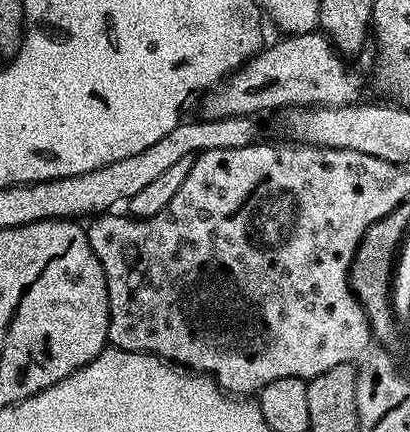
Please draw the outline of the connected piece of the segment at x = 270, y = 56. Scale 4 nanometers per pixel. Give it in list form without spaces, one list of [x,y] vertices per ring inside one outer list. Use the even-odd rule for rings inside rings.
[[[322,31],[284,35],[272,48],[255,53],[226,82],[206,93],[202,115],[209,120],[230,116],[255,116],[270,108],[309,108],[312,106],[344,106],[360,99],[363,80],[347,68],[344,57]]]

